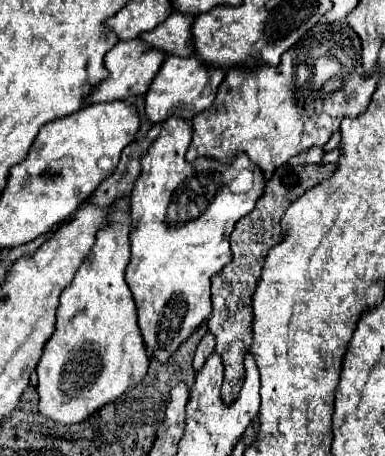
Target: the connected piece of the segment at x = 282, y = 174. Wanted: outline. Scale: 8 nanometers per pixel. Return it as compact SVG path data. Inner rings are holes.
M285 164L277 168L275 174L265 182L265 190L261 198L257 200L255 210L243 216L235 224L235 230L231 232L233 260L221 270L221 274L213 276L213 282L211 282L213 314L207 320L207 328L215 334L215 340L217 340L215 352L223 358L223 366L225 366L225 380L223 380L223 390L221 390L225 404L227 402L231 404L243 386L243 378L245 378L243 356L249 350L251 340L253 340L251 296L255 292L267 252L285 238L279 228L279 220L293 200L297 200L301 194L305 194L309 188L313 188L321 180L329 178L333 172L335 172L335 164L299 164L299 166Z

